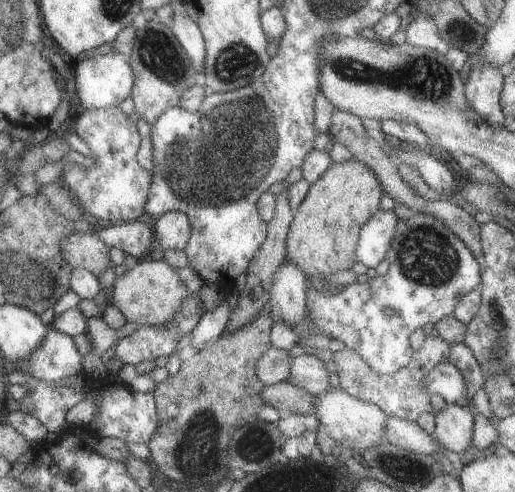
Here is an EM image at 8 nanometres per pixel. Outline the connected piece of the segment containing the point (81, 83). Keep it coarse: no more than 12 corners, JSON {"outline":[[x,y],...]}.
{"outline":[[110,52],[76,63],[84,109],[119,106],[131,96],[129,57]]}

